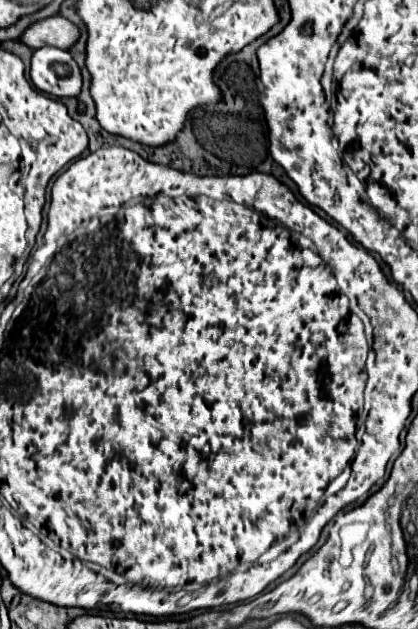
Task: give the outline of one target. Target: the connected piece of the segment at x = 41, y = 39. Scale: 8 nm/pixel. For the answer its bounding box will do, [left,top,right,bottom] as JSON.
[22,16,80,50]

